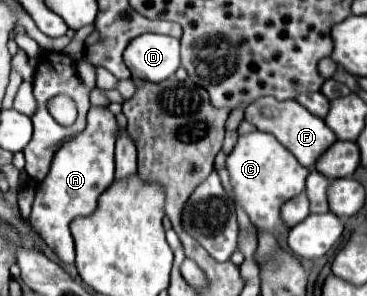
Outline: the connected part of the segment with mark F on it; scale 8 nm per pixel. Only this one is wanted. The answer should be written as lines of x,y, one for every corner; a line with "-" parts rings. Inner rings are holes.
260,97
246,107
244,119
252,123
258,131
272,133
298,159
298,163
308,169
312,169
316,159
336,141
336,135
326,127
324,119
312,115
308,109
304,109
300,103
292,99
278,101
276,97

